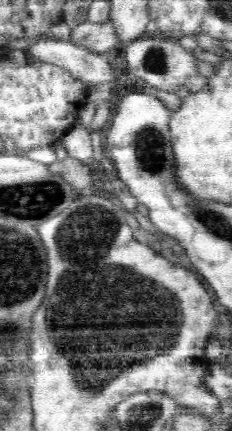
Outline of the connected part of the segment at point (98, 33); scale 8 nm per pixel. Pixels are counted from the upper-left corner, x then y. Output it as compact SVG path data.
M86 21L82 25L72 28L70 42L103 55L109 49L117 47L120 44L120 40L116 36L114 23L110 21L104 23Z

